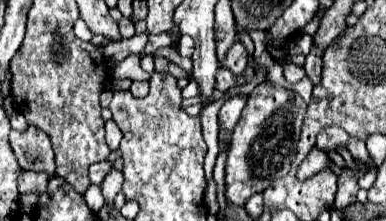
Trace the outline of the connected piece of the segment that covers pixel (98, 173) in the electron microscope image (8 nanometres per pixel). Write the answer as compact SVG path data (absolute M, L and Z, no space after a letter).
M110 161L92 165L92 167L90 167L90 181L96 183L96 185L102 183L102 179L104 179L104 175L108 175L108 171L112 171L112 163L110 163Z

